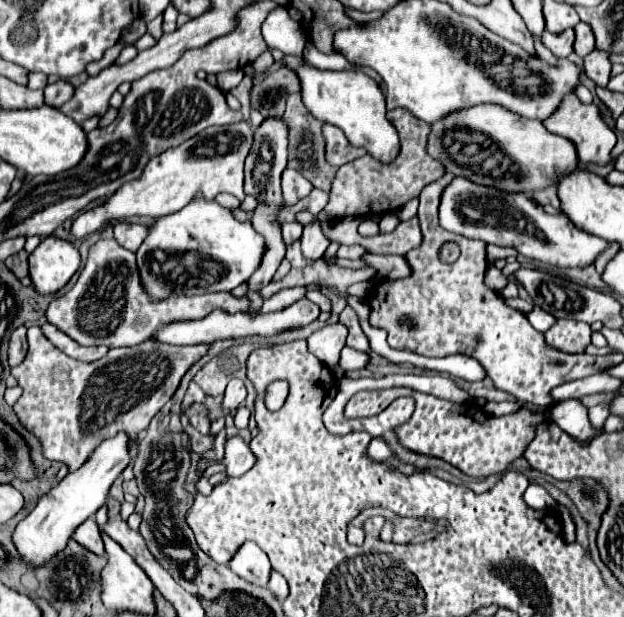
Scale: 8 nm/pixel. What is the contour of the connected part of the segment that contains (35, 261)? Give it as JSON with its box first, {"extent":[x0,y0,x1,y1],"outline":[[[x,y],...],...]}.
{"extent":[30,235,80,295],"outline":[[[54,235],[42,239],[42,243],[30,253],[30,279],[38,293],[48,295],[62,289],[80,267],[78,249]]]}

